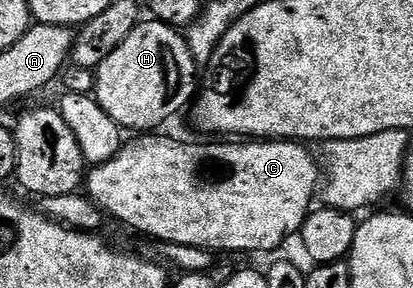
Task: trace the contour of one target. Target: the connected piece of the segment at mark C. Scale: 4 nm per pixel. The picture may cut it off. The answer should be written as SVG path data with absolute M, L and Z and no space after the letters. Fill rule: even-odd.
M136 136L133 142L125 141L123 145L121 145L119 152L115 154L115 156L108 161L106 164L102 164L101 166L91 167L87 171L86 174L86 194L87 197L92 199L92 203L94 203L101 212L105 215L108 214L112 218L117 218L118 221L121 222L124 226L129 226L132 230L137 230L140 234L149 234L152 237L152 240L156 242L169 242L170 244L184 244L186 246L197 246L198 248L202 248L203 250L211 250L213 252L221 252L220 250L225 250L228 254L256 254L259 250L276 250L280 245L283 244L284 241L287 240L288 237L299 235L300 230L304 227L304 221L307 220L310 211L313 209L314 203L312 203L312 197L317 197L318 187L322 182L322 170L318 165L318 158L311 154L309 147L307 145L301 144L295 140L224 140L221 146L191 146L188 142L175 142L172 138L156 138L160 136ZM204 178L228 178L228 182L220 182L220 186L216 186L216 182L204 182Z

